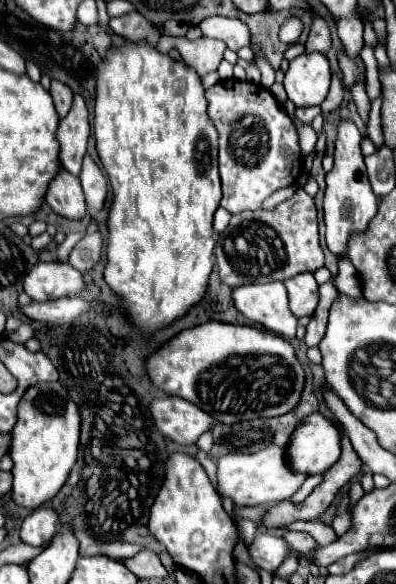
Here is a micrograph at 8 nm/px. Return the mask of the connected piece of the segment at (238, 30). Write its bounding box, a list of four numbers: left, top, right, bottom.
[199,17,251,51]

